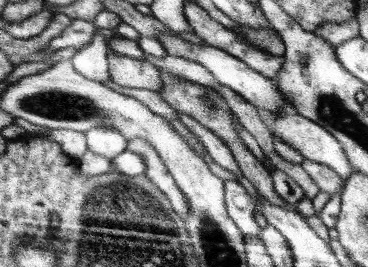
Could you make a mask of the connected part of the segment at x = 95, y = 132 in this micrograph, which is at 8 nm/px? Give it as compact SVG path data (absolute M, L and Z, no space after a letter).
M93 126L84 134L87 150L96 155L113 160L119 154L126 152L128 142L116 128Z

